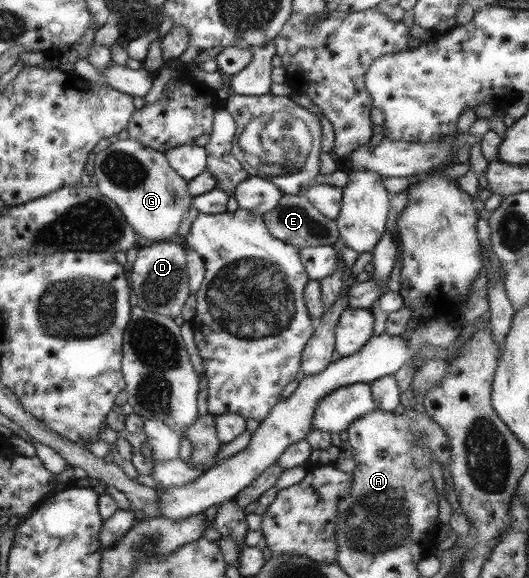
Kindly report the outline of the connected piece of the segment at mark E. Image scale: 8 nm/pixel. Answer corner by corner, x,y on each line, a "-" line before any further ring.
283,194
270,211
261,214
261,218
265,230
274,239
294,247
331,246
339,239
335,219
324,217
302,194

